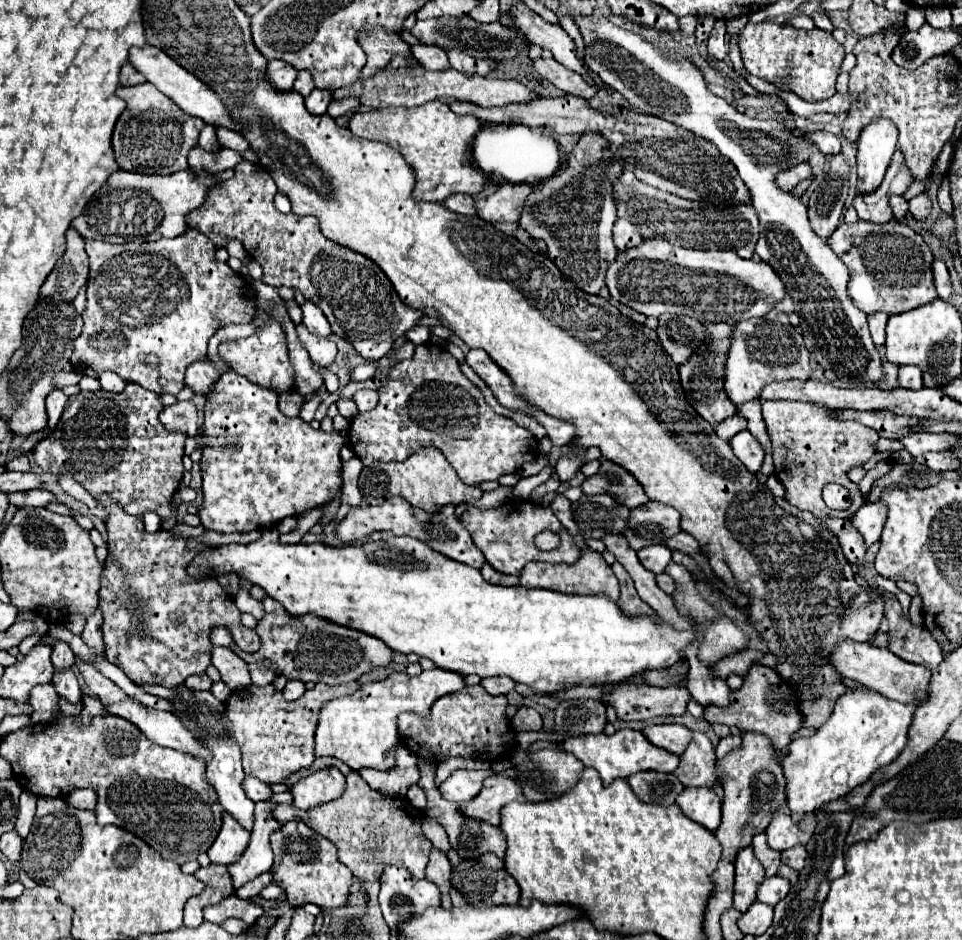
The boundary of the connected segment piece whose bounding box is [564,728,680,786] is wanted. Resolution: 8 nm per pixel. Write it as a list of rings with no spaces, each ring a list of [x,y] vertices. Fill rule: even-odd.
[[[624,728],[624,730],[618,730],[616,734],[612,736],[606,736],[606,734],[586,734],[586,736],[568,736],[564,740],[564,750],[574,754],[584,766],[588,768],[594,768],[598,770],[604,786],[608,786],[610,782],[614,782],[616,778],[630,778],[632,774],[636,772],[642,772],[642,770],[654,770],[654,772],[674,772],[680,758],[670,754],[670,752],[664,752],[660,748],[654,748],[646,736],[638,730],[630,730],[630,728]]]

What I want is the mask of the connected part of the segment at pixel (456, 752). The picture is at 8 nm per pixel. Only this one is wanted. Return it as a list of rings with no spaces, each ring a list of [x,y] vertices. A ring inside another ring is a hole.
[[[480,684],[464,686],[460,692],[440,698],[430,710],[430,718],[402,714],[398,718],[402,744],[428,762],[446,762],[448,758],[486,758],[510,760],[516,754],[514,728],[506,716],[506,696],[490,696]]]

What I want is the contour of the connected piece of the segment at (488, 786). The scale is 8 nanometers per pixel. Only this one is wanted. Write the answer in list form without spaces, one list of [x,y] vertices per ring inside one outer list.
[[[488,776],[480,794],[476,798],[472,798],[470,802],[462,804],[462,812],[470,818],[486,820],[486,822],[498,826],[500,810],[512,800],[518,800],[518,802],[526,800],[520,784],[508,776]]]

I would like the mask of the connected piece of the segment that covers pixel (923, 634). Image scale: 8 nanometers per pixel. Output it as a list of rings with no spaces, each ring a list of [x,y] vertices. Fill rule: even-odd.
[[[874,586],[874,588],[878,590],[878,594],[882,594],[884,614],[890,622],[888,650],[906,662],[922,664],[922,666],[934,670],[938,666],[938,662],[944,660],[938,642],[934,642],[934,638],[930,636],[930,632],[924,626],[914,626],[902,614],[902,606],[894,594],[890,594],[878,586]]]

